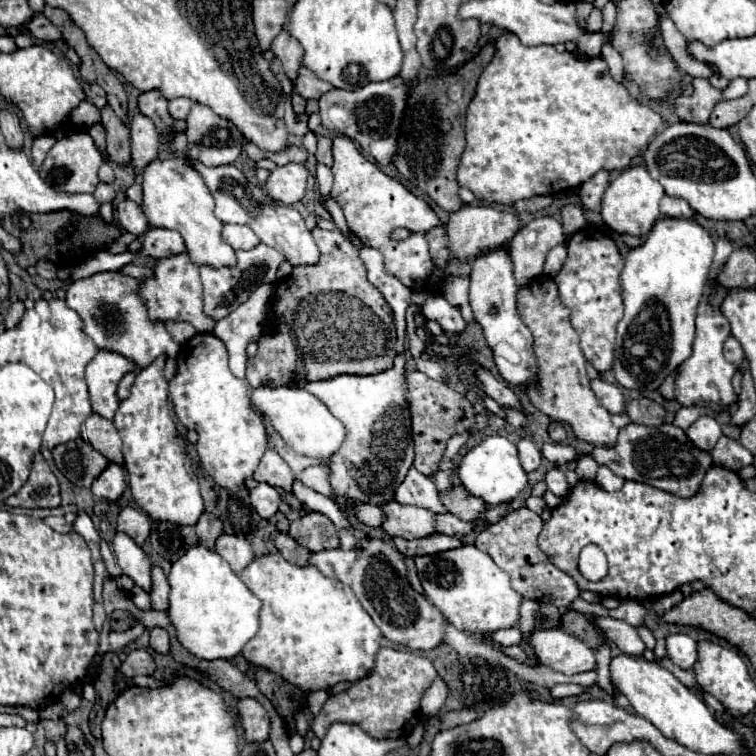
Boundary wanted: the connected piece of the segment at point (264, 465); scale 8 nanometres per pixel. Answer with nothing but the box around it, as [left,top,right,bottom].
[253,449,297,493]

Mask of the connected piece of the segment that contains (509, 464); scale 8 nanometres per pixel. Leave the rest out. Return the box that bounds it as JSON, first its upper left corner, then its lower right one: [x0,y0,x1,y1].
[459,435,529,505]

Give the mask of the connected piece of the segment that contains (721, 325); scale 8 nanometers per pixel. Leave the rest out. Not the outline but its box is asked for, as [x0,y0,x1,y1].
[675,281,737,411]

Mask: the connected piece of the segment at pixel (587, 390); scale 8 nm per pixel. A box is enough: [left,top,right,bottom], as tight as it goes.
[517,277,631,447]

